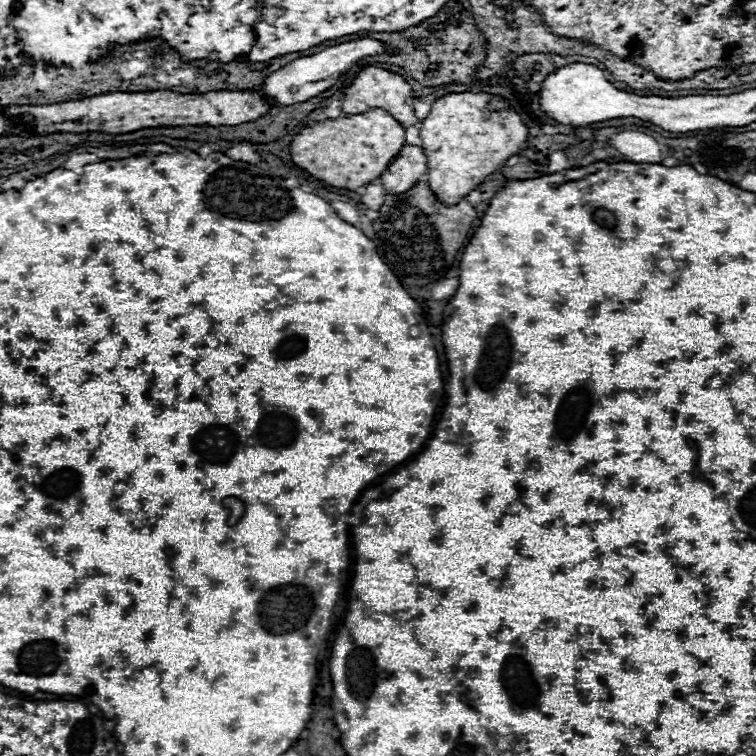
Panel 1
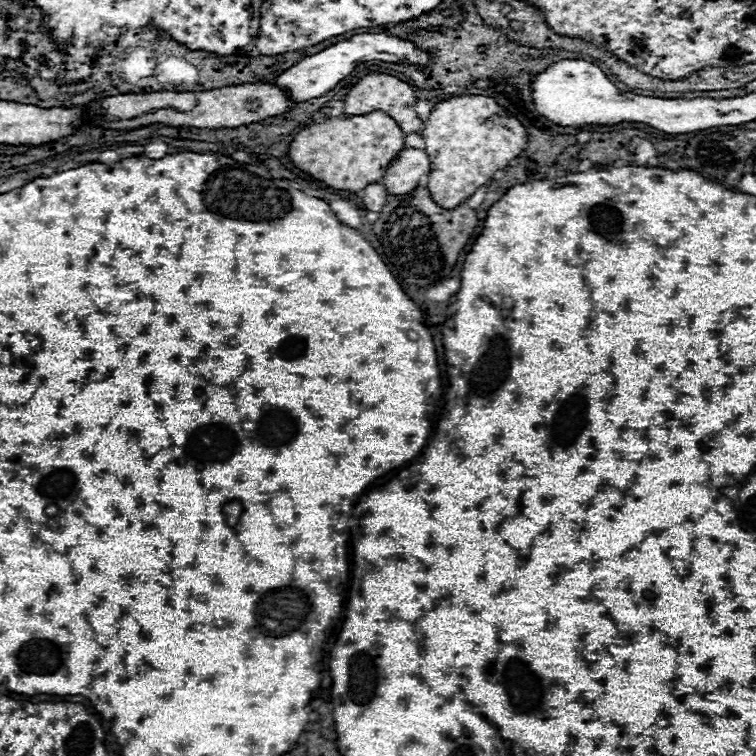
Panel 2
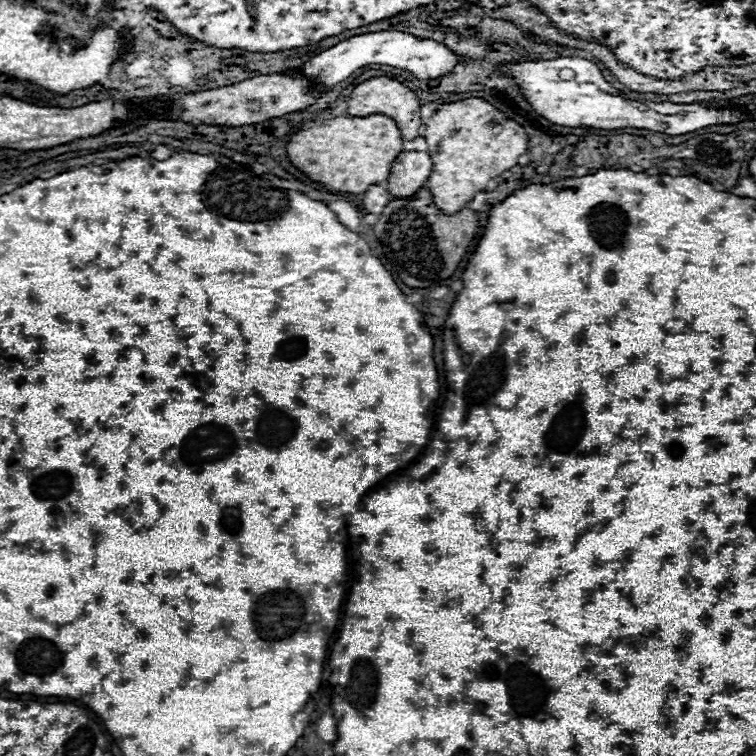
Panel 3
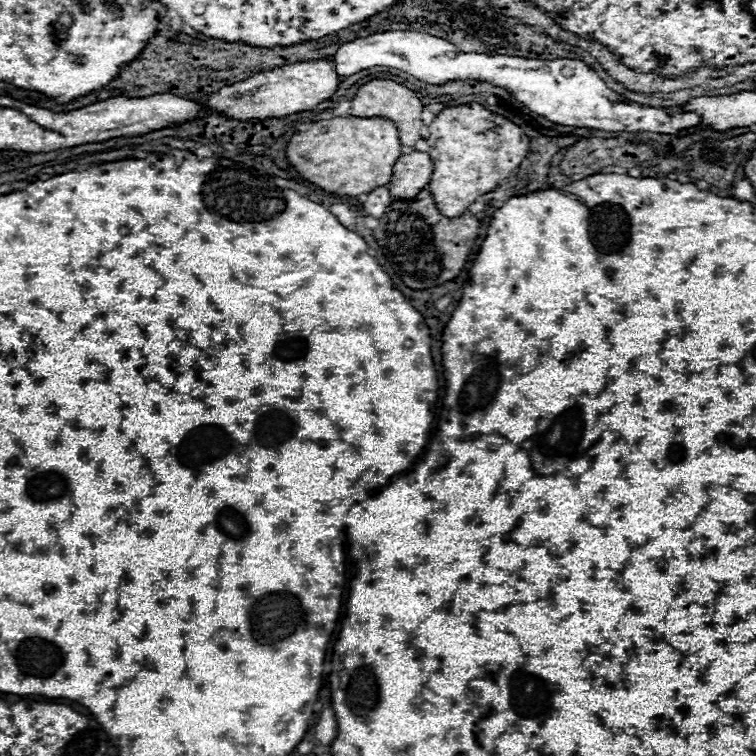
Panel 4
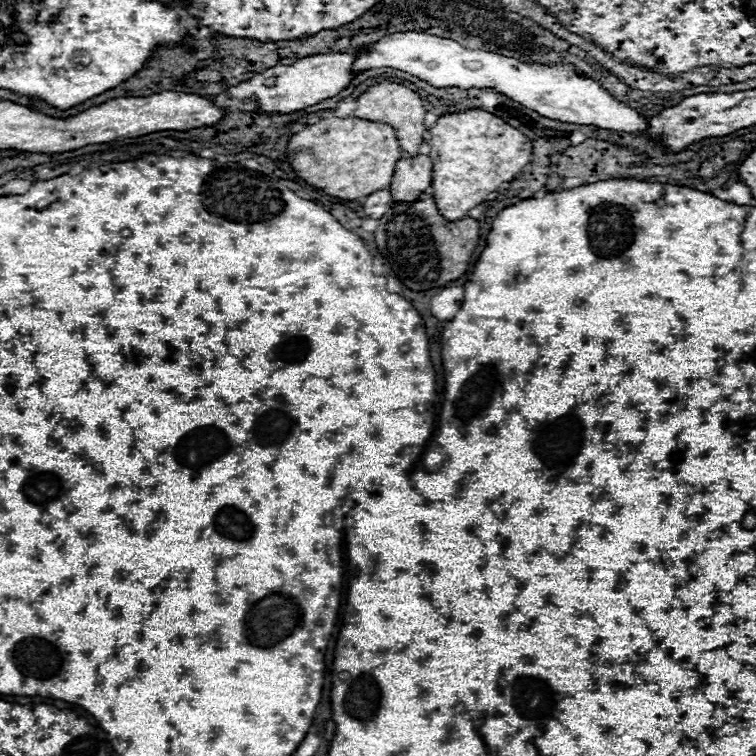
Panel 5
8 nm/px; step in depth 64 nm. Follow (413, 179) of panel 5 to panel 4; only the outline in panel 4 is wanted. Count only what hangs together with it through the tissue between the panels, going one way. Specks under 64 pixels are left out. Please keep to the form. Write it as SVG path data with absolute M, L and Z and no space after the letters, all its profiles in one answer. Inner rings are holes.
M410 152L402 154L396 164L390 178L390 194L398 200L414 198L420 190L426 188L432 174L432 158L426 152Z

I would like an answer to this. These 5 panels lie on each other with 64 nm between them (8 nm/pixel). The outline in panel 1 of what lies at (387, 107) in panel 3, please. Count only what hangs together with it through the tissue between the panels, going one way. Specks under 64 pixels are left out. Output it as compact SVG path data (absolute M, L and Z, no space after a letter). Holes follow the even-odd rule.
M368 66L344 90L342 110L348 114L360 114L360 112L366 112L370 108L382 108L388 114L392 114L392 118L396 118L406 128L406 126L412 126L418 122L414 116L414 110L412 110L412 98L414 98L412 88L402 76L388 72L388 70L382 70L382 68L376 68L376 66Z

